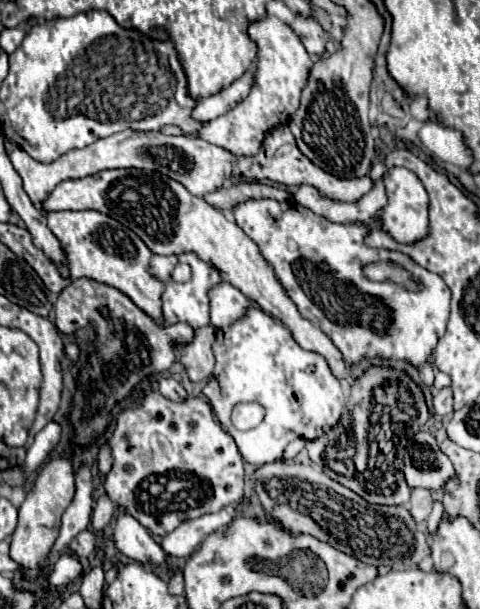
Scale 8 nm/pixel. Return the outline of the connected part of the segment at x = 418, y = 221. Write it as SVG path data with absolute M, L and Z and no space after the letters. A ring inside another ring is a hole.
M394 167L386 173L384 185L388 191L388 205L378 213L380 225L394 225L394 229L398 229L400 243L414 243L418 239L424 239L426 231L430 231L430 225L428 225L428 195L422 181L410 169Z

